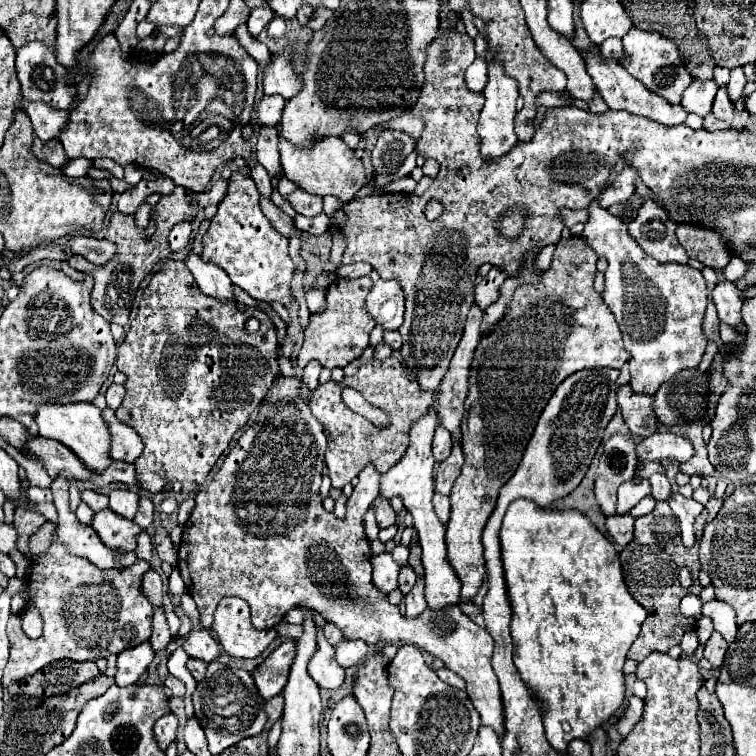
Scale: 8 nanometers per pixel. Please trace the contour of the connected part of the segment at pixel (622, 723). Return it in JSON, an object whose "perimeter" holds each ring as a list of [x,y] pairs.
{"perimeter":[[[630,696],[628,698],[628,708],[626,712],[620,716],[620,720],[616,722],[616,730],[622,734],[622,736],[628,736],[628,732],[634,728],[636,722],[640,722],[640,716],[642,716],[642,710],[644,710],[644,702],[636,696]]]}

